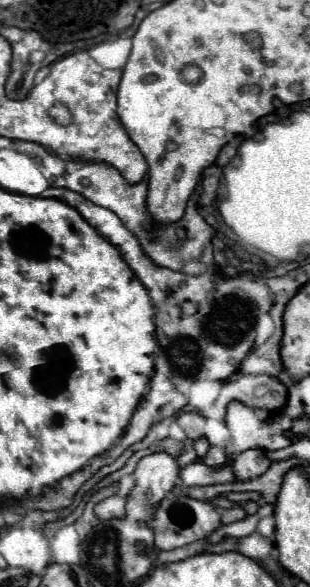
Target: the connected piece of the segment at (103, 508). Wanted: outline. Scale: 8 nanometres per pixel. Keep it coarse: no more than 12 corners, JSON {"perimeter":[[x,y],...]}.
{"perimeter":[[109,496],[95,506],[103,522],[125,516],[125,496]]}

